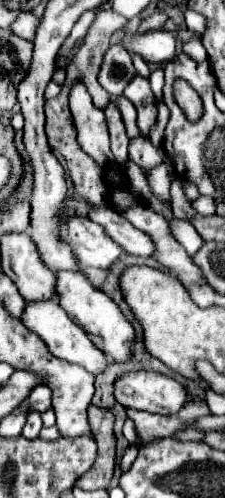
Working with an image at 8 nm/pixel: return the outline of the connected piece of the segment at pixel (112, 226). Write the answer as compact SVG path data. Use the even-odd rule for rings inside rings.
M100 204L94 206L94 210L90 212L90 220L102 224L106 228L106 232L124 248L124 252L132 254L132 256L140 256L140 258L152 258L154 256L154 240L134 228L126 218L122 218L116 210L110 210L110 206Z

